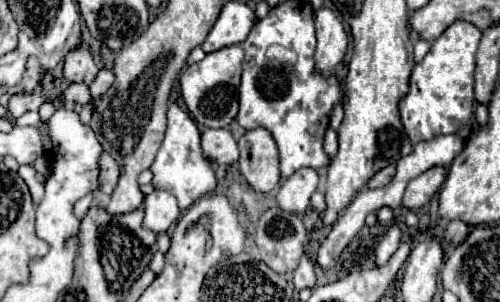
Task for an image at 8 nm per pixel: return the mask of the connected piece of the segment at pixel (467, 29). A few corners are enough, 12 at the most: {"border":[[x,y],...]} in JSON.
{"border":[[457,20],[415,64],[401,120],[413,144],[473,116],[481,30]]}

